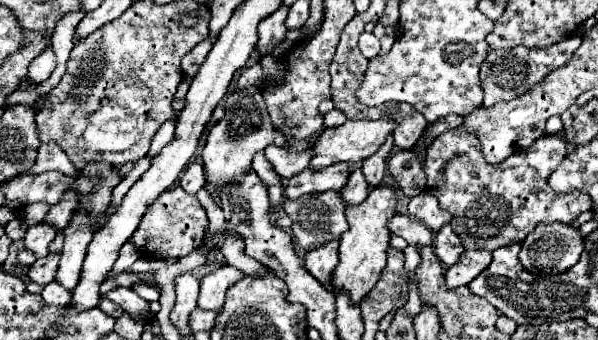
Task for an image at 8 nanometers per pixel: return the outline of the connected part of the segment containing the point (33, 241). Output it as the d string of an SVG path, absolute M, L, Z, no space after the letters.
M38 222L34 226L28 228L26 236L24 236L24 244L28 250L32 250L36 254L36 258L42 258L48 254L48 244L56 238L60 230L48 222Z

